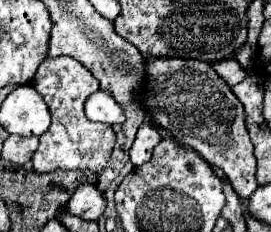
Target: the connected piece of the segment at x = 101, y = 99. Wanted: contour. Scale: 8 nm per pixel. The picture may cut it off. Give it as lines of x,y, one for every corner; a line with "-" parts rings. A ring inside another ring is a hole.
108,91
92,93
84,103
84,111
86,111
86,117
94,123
114,125
114,123
124,123
126,119
122,107
114,101
112,93

